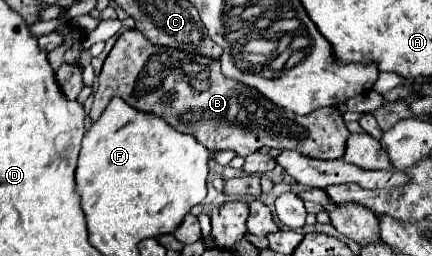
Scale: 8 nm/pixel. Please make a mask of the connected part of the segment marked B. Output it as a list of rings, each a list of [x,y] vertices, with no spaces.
[[[135,29],[119,35],[103,63],[91,107],[93,121],[97,121],[113,95],[123,97],[135,109],[167,119],[183,133],[195,135],[207,149],[233,149],[243,157],[267,145],[293,149],[313,159],[339,159],[349,137],[337,107],[321,107],[303,117],[289,113],[255,89],[223,77],[217,61],[153,45]]]

